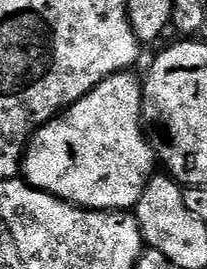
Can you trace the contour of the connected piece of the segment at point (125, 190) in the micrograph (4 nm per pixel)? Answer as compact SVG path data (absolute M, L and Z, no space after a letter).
M128 70L105 78L92 92L60 112L55 119L35 129L21 161L22 179L37 190L53 194L78 208L92 208L98 212L134 209L145 186L157 172L156 149L143 141L143 86L135 74Z

